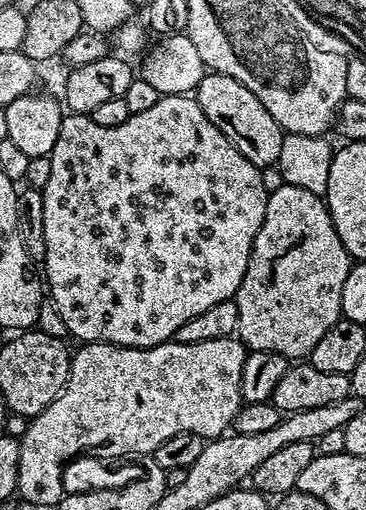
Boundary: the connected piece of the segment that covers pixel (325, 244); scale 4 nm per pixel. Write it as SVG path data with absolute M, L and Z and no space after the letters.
M287 185L279 188L279 192L271 192L263 224L255 236L255 244L247 260L247 272L235 295L239 308L236 337L249 350L279 352L290 360L304 359L315 344L323 340L327 328L342 318L343 280L347 280L350 265L349 253L345 251L343 240L339 240L339 232L335 232L335 224L322 195L307 192L307 188Z

